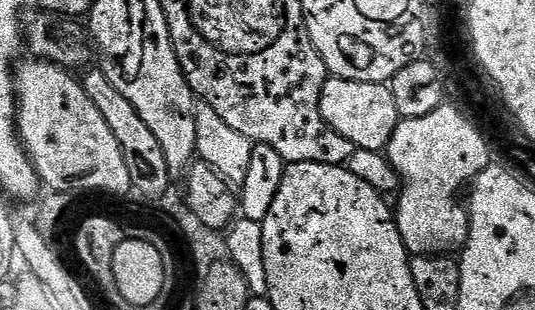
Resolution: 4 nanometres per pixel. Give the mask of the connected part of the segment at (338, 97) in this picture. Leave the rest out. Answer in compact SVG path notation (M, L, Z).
M333 77L327 78L320 93L320 113L324 113L324 121L328 121L328 125L340 133L340 137L348 137L348 141L352 141L354 148L369 151L385 152L400 122L396 101L392 101L392 93L387 84Z

